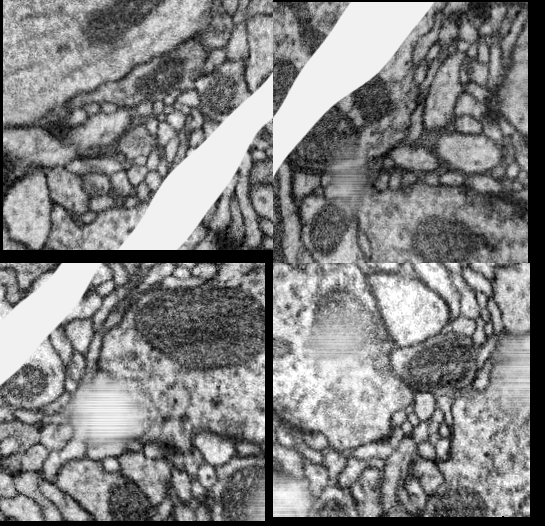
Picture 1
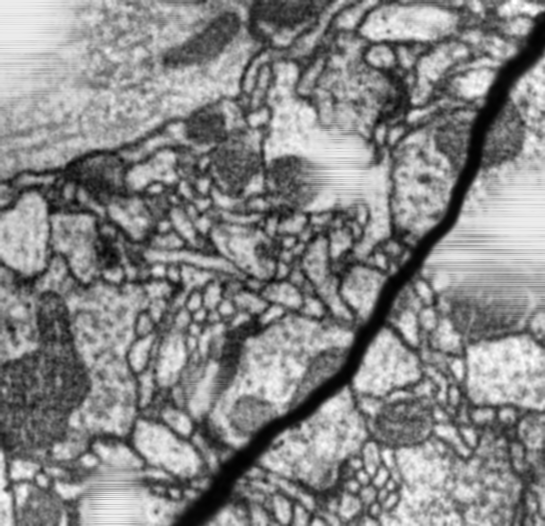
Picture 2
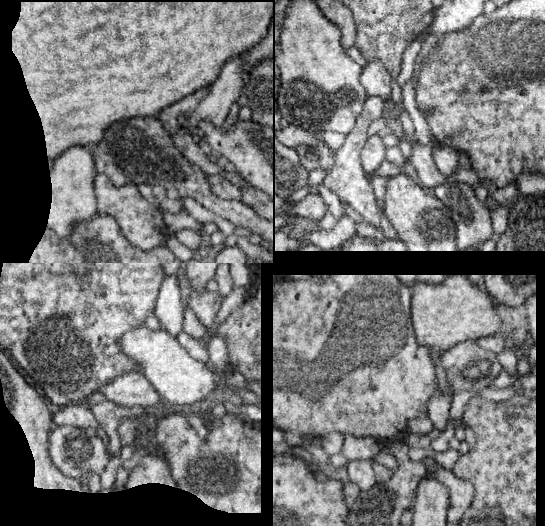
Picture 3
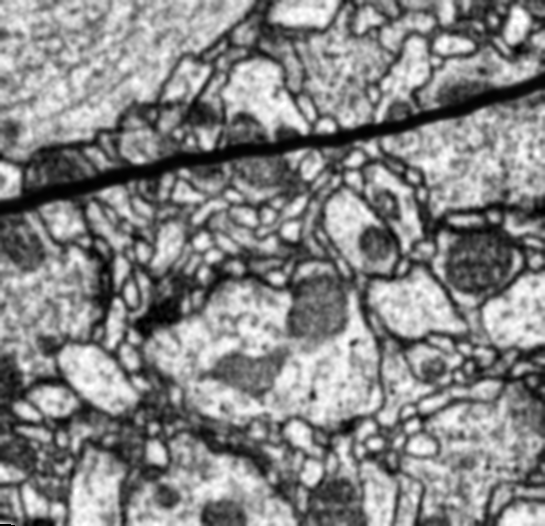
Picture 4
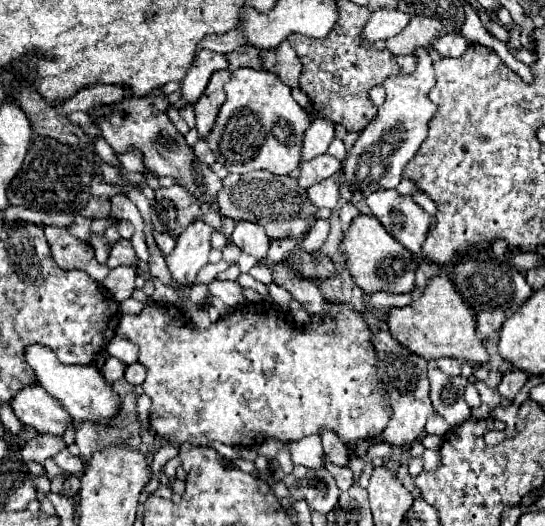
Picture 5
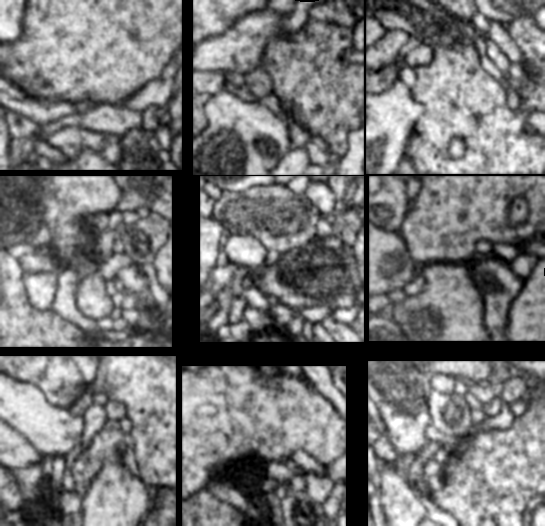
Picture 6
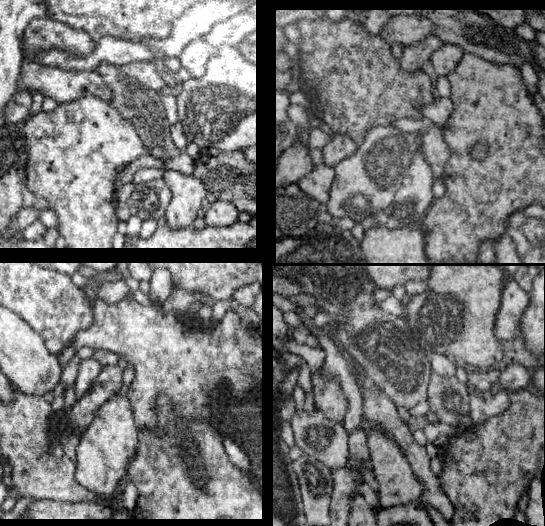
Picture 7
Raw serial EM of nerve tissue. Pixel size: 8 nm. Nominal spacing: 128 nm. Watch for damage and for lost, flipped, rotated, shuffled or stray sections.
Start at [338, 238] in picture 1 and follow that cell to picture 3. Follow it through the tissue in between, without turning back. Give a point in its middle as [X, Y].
[71, 450]

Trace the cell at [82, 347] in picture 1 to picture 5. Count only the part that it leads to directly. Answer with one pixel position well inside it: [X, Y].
[316, 141]

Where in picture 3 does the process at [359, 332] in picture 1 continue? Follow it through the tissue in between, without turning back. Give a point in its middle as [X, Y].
[341, 355]

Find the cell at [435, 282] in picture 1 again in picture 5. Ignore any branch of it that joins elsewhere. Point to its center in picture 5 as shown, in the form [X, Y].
[399, 215]

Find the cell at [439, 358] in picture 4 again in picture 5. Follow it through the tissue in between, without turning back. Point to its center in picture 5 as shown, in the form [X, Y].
[447, 393]

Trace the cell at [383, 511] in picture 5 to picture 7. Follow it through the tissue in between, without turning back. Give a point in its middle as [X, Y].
[398, 484]

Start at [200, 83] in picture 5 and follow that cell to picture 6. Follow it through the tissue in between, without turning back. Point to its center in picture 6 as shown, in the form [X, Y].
[214, 82]

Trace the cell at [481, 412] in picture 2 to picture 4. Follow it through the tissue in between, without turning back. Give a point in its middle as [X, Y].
[484, 357]

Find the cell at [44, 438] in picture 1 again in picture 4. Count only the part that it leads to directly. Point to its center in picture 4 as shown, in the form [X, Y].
[311, 168]

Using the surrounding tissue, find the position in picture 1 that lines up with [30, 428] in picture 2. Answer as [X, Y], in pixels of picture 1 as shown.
[316, 142]

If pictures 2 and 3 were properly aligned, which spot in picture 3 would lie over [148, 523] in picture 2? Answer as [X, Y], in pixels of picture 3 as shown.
[182, 453]

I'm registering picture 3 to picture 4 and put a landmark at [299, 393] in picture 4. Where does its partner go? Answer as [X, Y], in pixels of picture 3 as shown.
[351, 394]

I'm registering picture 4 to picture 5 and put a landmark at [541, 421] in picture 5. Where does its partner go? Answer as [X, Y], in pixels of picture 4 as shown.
[530, 398]

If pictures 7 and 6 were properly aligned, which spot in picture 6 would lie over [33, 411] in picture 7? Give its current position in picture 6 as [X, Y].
[39, 465]

